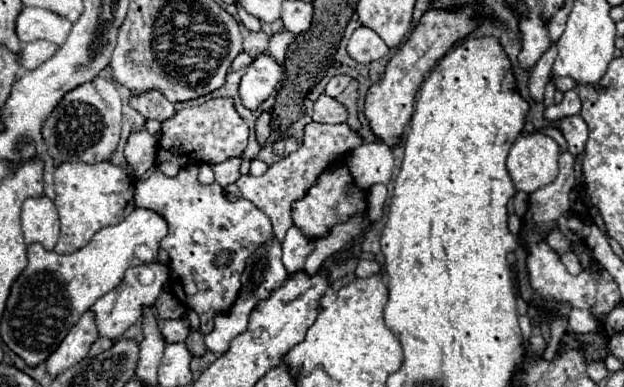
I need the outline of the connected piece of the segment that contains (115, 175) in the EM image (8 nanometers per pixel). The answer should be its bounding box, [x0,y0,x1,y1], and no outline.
[55,163,133,253]

